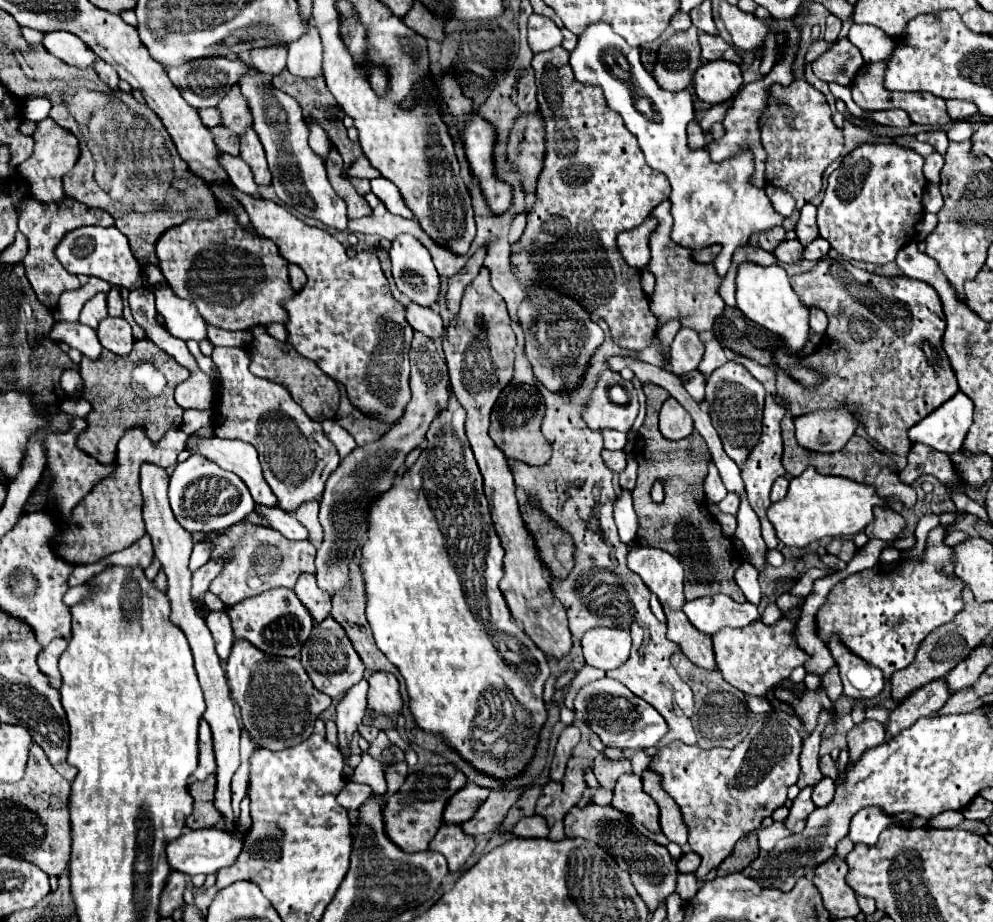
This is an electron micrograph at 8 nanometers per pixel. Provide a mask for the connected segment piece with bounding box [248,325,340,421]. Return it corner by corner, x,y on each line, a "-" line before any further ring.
258,325
250,329
254,339
248,345
250,351
250,371
262,379
268,379
272,383
284,385
292,399
308,413
308,417
312,417
314,421
324,421
324,419
334,419
336,415
336,405
338,405
338,387
332,381
332,377
328,377
314,361
308,361
306,357
302,357
300,353
296,353
296,349
292,349
290,343
282,343
276,341
272,335
268,335
266,327

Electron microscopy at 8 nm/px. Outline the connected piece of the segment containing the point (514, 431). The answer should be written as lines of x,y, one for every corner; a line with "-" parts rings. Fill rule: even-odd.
510,383
500,393
494,409
492,409
492,425
490,437
504,451
508,459
516,459
528,465
544,465
552,455
552,445
542,435
542,419
544,419
544,399
534,385
526,383

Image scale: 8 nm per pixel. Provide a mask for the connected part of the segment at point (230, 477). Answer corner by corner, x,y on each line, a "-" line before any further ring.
192,455
184,463
178,463
170,477
168,497
178,523
190,533
224,531
226,527
244,521
254,511
254,499
244,481
236,473
224,471
200,455

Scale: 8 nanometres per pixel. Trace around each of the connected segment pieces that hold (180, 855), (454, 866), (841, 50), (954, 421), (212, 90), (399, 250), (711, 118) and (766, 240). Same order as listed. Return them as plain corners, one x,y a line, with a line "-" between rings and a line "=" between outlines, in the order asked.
248,795
244,797
240,804
240,821
234,825
232,831
226,829
216,829
216,827
206,827
206,829
194,829
194,831
186,831
180,839
172,841
166,847
166,855
168,855
168,863
172,865
172,869
186,873
186,875
210,875
216,873
222,867
234,865
242,853
244,847
244,837
248,835
250,827
252,827
252,819
250,816
250,800
=
442,825
436,837
430,841
430,849
446,857
450,873
456,873
464,867
470,855
476,849
476,837
462,831
462,825
=
840,39
812,63
812,71
822,81
850,85
852,77
856,77
862,65
864,65
862,53
848,39
=
958,391
952,399
940,405
936,413
930,413
924,421
910,429
910,441
930,445
950,455
962,447
972,425
972,411
974,405
970,397
=
206,57
206,59
196,59
190,61
182,67
172,67
168,69
170,81
178,87
180,95
188,105
194,109
204,109
204,107
216,107
222,97
228,93
228,89
238,81
240,75
246,73
246,65
240,61
230,61
226,57
=
400,235
390,247
396,287
414,303
432,307
440,297
440,275
428,249
412,235
=
732,99
728,101
714,105
711,109
709,109
706,114
704,115
703,119
700,122
700,126
705,134
705,139
707,143
713,140
712,135
710,133
710,128
712,124
716,122
722,122
726,111
732,106
=
778,225
776,229
772,229
772,233
764,233
764,237
752,237
750,245
760,245
766,251
774,251
782,241
784,241
784,227

